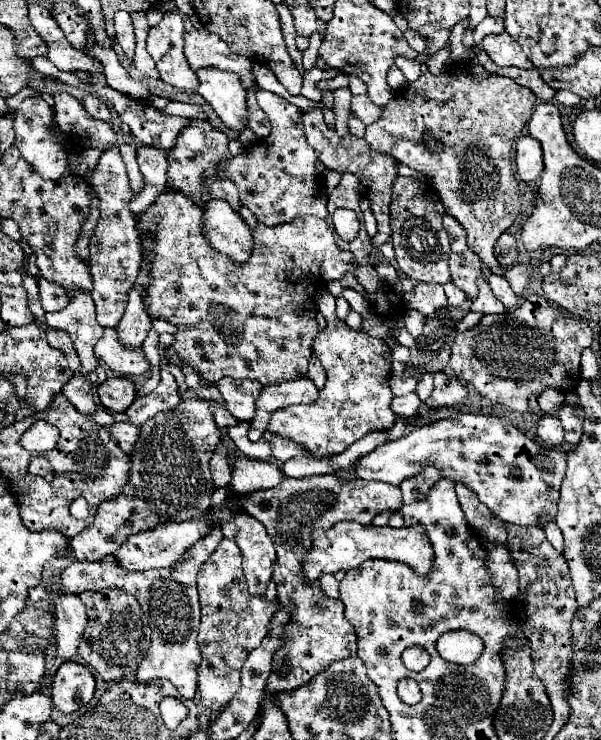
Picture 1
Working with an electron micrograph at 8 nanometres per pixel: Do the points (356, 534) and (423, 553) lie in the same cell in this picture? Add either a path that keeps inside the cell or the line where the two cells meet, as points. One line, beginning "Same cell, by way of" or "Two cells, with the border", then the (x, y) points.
Same cell, by way of (387, 546)

